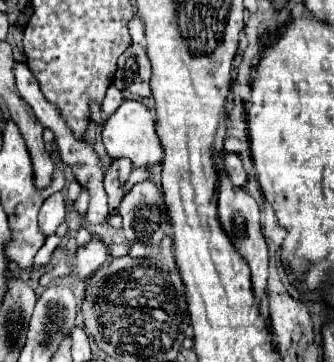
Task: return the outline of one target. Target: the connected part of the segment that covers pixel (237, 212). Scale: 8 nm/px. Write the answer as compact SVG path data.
M222 176L220 182L220 194L218 194L218 214L220 224L224 232L230 236L238 252L246 258L250 270L252 270L252 284L254 284L254 296L256 300L262 300L266 296L266 282L268 282L268 246L260 230L260 208L256 200L246 194L242 188L236 188L228 176Z

